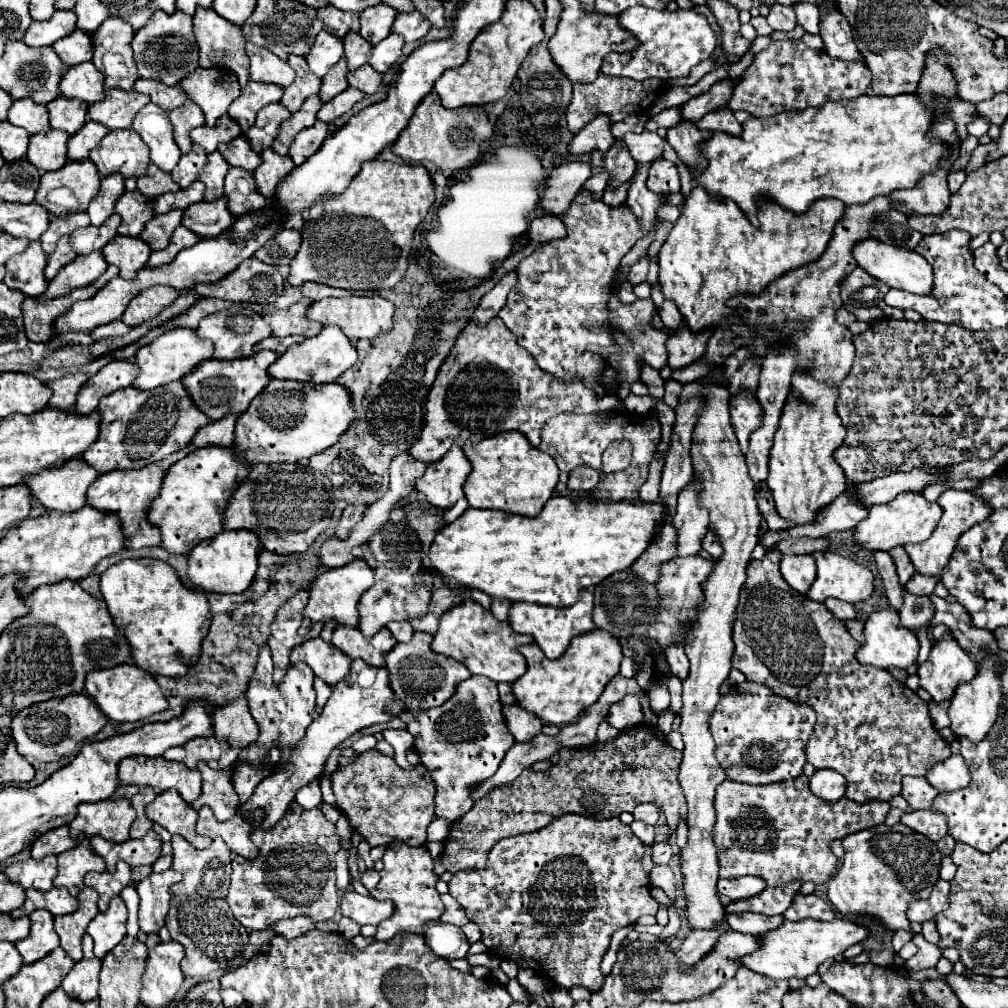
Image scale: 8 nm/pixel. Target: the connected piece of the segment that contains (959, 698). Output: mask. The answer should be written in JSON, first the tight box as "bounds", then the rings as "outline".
{"bounds":[949,651,1005,743],"outline":[[[983,651],[983,659],[979,661],[977,675],[969,683],[961,683],[957,687],[949,707],[951,731],[957,737],[967,737],[969,741],[977,743],[987,735],[989,727],[993,727],[1001,709],[1001,671],[1003,669],[1005,669],[1005,661],[999,655],[991,655],[989,651]]]}

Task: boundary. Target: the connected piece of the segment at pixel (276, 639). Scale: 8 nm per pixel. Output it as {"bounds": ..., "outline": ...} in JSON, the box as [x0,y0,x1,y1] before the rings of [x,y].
{"bounds":[269,591,323,675],"outline":[[[299,591],[289,603],[285,603],[275,617],[275,623],[271,625],[271,637],[269,637],[269,649],[273,655],[273,663],[281,673],[285,675],[285,669],[291,667],[289,653],[293,647],[319,637],[323,625],[313,623],[309,617],[303,615],[307,603],[307,593]]]}

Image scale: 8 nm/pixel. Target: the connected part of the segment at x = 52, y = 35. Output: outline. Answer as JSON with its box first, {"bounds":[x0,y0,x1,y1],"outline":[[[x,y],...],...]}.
{"bounds":[25,11,75,47],"outline":[[[57,11],[49,21],[33,21],[29,31],[25,33],[25,43],[31,47],[53,45],[57,39],[71,35],[75,31],[75,13],[73,11]]]}

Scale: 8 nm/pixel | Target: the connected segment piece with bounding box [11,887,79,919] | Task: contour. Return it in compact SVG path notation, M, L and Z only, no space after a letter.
M53 887L45 893L41 891L35 891L35 889L27 889L27 899L23 903L23 907L11 911L11 917L17 919L17 917L25 917L37 909L45 909L45 911L51 911L53 915L67 915L67 913L73 913L77 911L79 903L75 897L69 895L67 889L59 889L59 887Z

